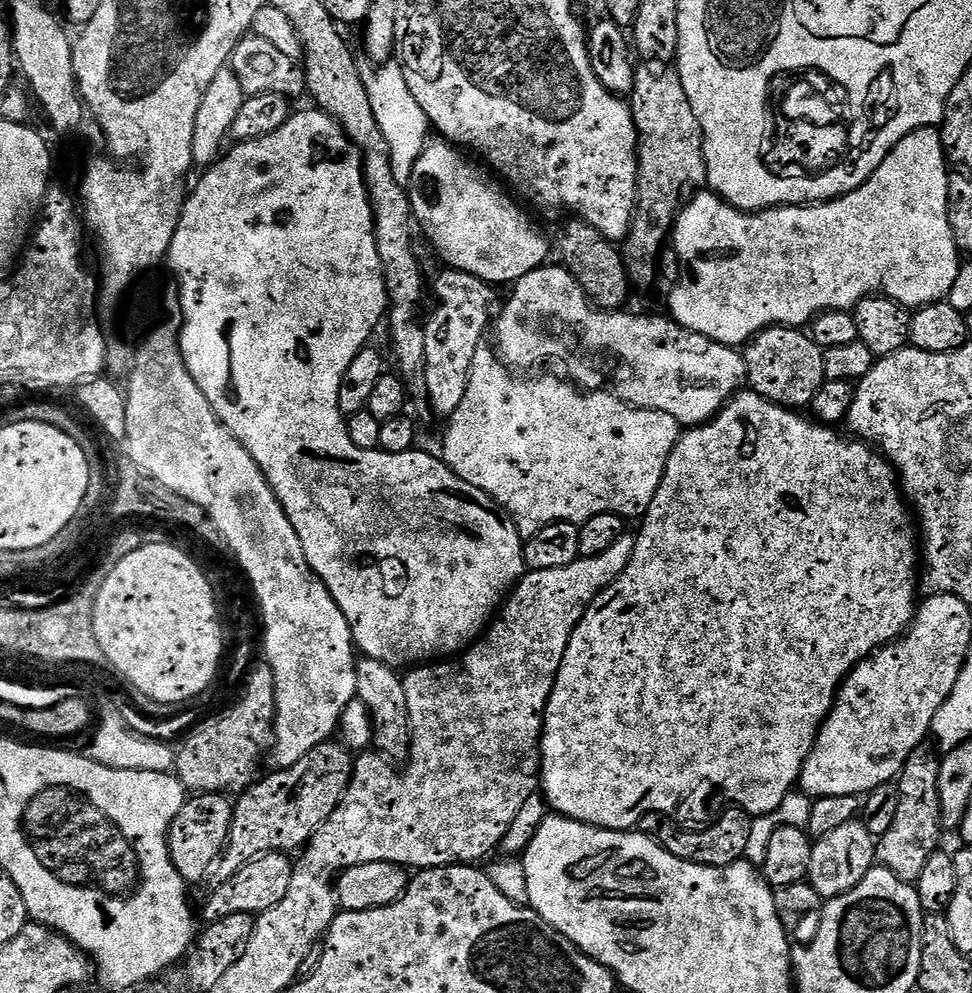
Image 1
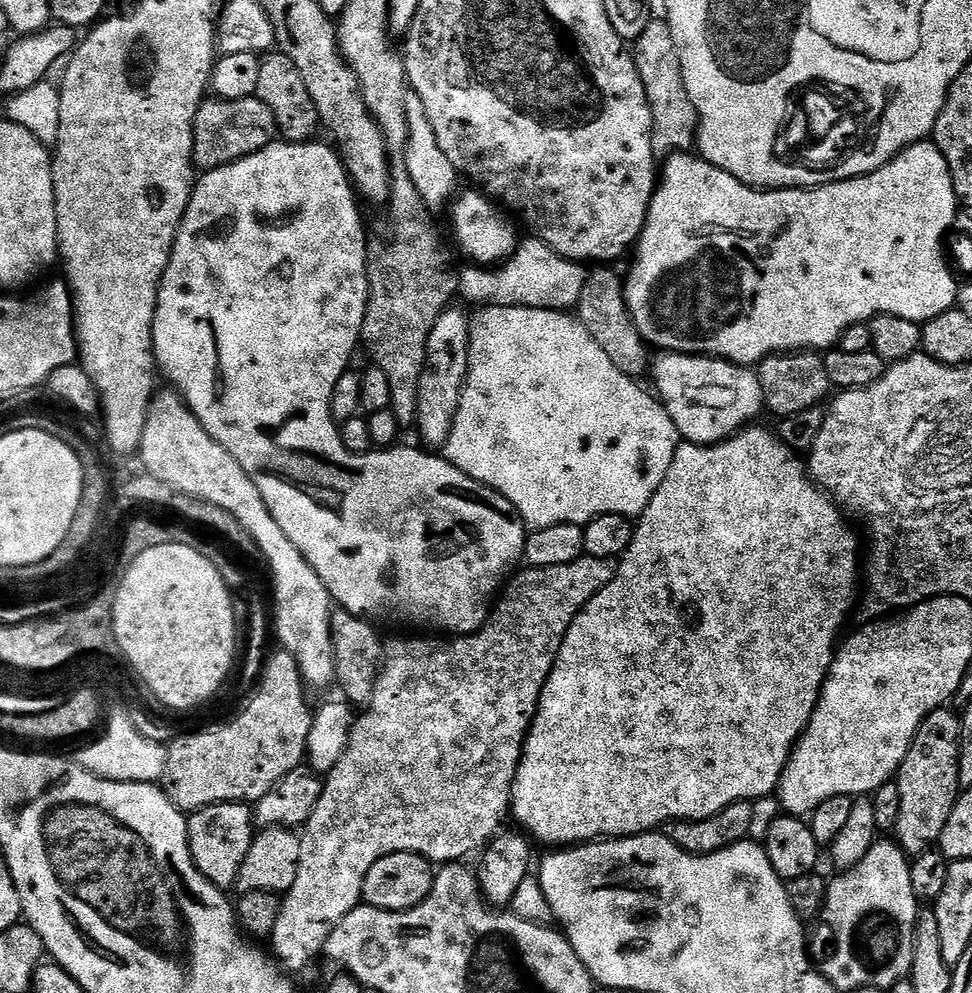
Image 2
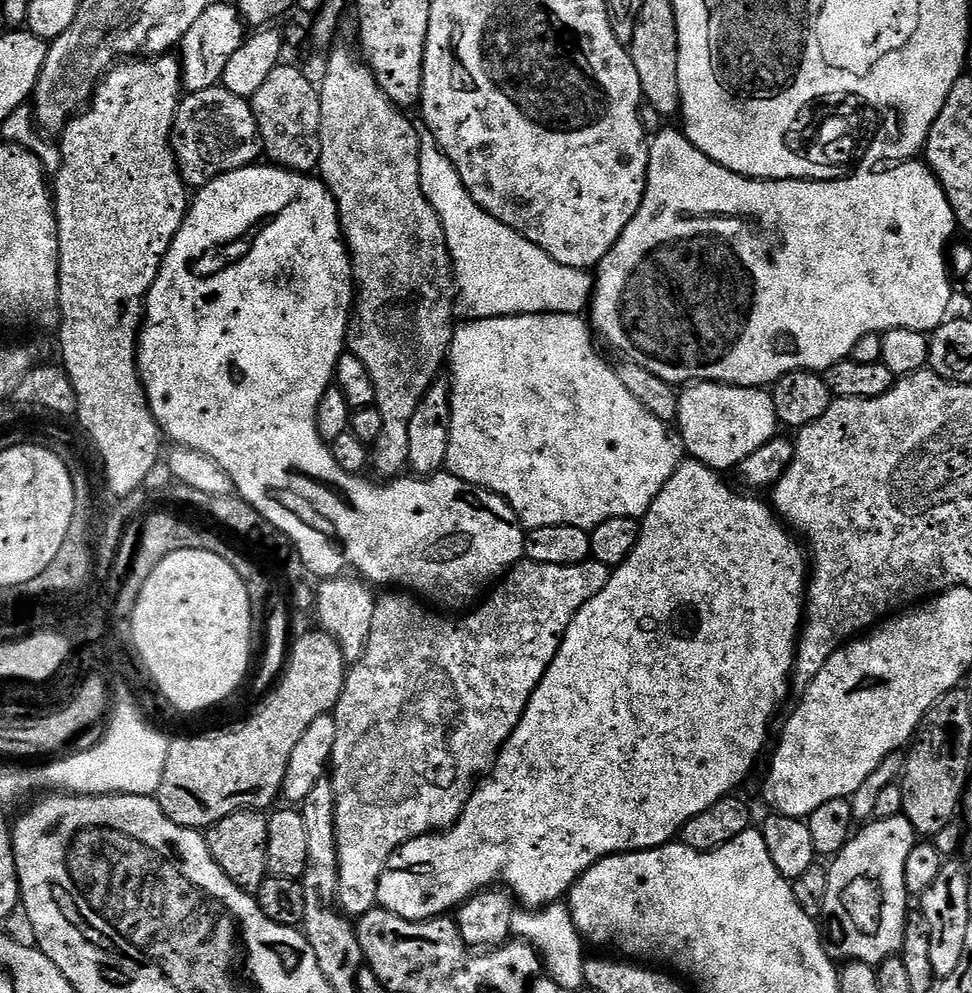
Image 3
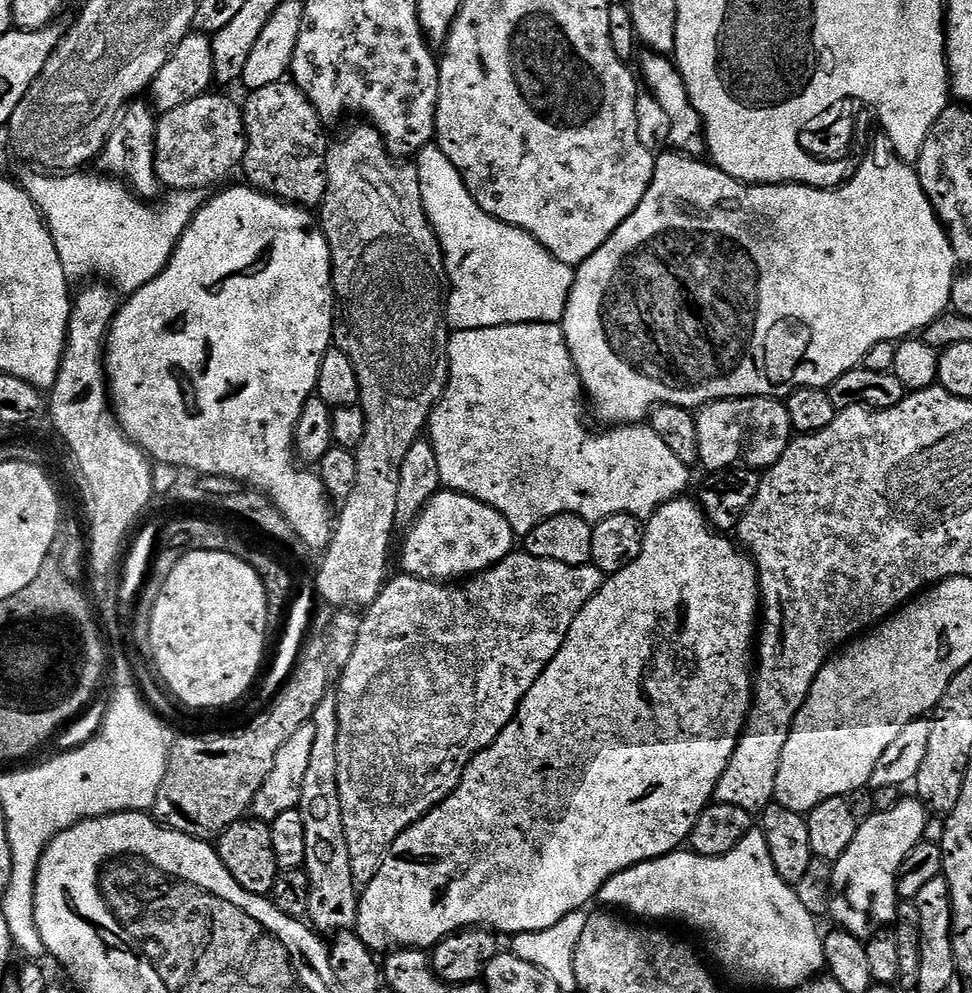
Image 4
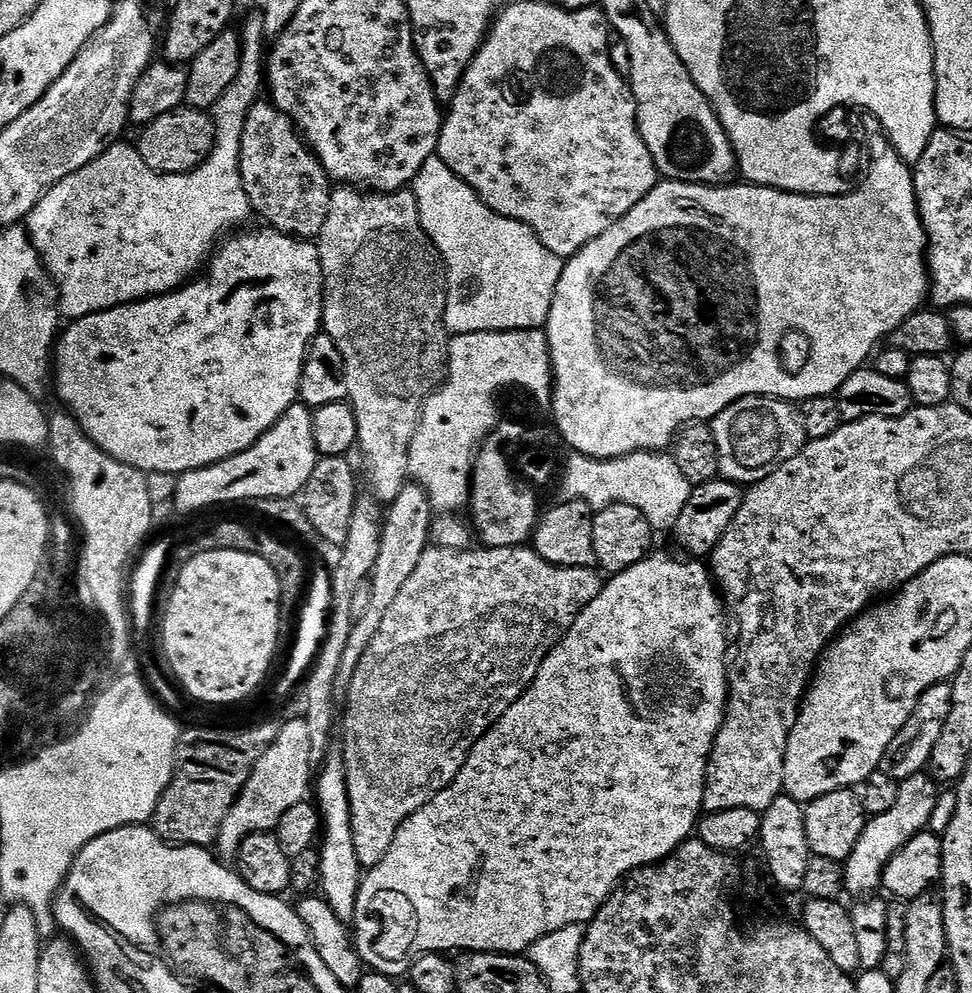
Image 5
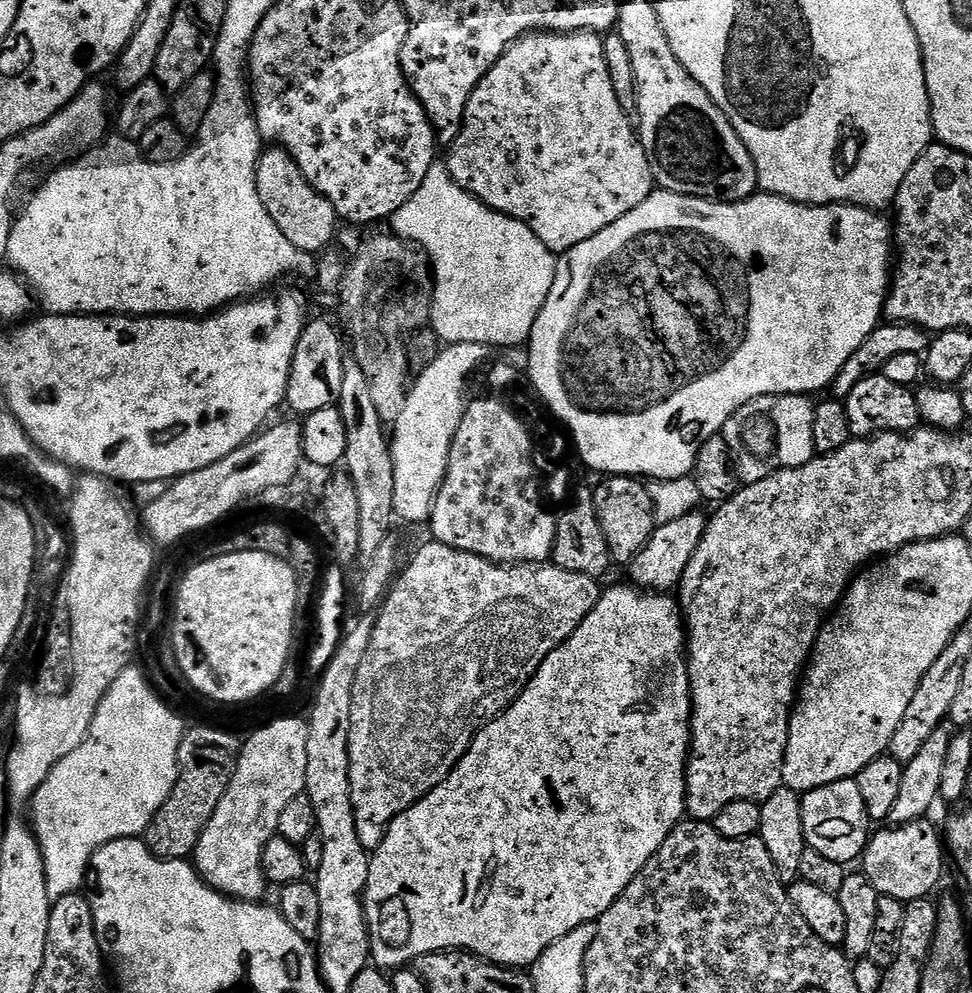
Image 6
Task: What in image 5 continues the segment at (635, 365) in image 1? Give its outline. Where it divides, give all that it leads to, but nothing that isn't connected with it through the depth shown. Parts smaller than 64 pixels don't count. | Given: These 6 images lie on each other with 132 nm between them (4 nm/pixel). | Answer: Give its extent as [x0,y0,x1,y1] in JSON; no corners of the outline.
[710,396,809,486]

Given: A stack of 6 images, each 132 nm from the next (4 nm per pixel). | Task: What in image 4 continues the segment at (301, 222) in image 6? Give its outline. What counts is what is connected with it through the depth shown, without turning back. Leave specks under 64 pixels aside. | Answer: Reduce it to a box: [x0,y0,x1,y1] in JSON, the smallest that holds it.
[242,79,330,210]

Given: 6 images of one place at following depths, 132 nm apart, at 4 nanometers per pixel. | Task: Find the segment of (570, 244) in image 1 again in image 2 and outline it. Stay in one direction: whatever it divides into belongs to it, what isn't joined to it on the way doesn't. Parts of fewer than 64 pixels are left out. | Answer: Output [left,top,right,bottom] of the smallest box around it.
[575,266,650,378]

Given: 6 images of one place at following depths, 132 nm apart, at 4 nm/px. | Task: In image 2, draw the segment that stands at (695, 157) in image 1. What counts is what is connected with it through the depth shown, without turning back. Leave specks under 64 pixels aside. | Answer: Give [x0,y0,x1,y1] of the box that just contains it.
[630,18,698,154]

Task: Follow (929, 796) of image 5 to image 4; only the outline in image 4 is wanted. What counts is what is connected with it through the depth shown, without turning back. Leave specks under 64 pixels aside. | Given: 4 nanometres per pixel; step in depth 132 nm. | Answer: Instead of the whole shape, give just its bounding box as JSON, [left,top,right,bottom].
[831,798,930,938]

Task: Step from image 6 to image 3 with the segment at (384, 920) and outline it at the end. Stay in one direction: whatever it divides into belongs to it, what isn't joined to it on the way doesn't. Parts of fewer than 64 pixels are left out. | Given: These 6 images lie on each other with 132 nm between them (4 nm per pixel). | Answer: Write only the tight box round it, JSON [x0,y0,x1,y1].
[376,459,806,920]

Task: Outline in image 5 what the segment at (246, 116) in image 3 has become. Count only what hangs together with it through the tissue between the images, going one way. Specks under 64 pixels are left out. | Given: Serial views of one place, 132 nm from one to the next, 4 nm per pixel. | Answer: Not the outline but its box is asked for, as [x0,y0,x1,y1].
[138,108,216,176]

